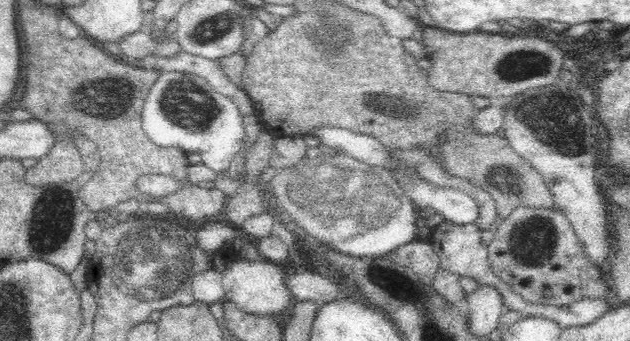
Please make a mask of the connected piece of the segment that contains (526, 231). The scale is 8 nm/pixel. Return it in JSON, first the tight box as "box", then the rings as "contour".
{"box":[488,205,614,305],"contour":[[[520,205],[508,219],[498,223],[498,229],[494,233],[494,241],[488,245],[488,261],[492,271],[508,283],[514,293],[520,293],[530,303],[542,303],[542,305],[570,305],[576,299],[590,297],[600,301],[610,301],[612,297],[608,293],[614,293],[610,287],[602,283],[602,277],[598,269],[590,263],[590,259],[582,251],[582,243],[578,241],[570,219],[558,211],[558,209],[540,209],[540,207],[528,207]]]}

